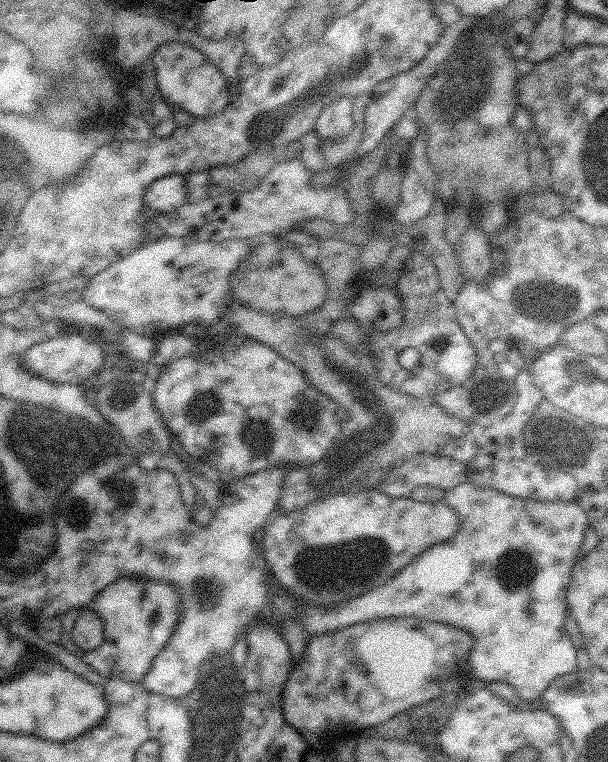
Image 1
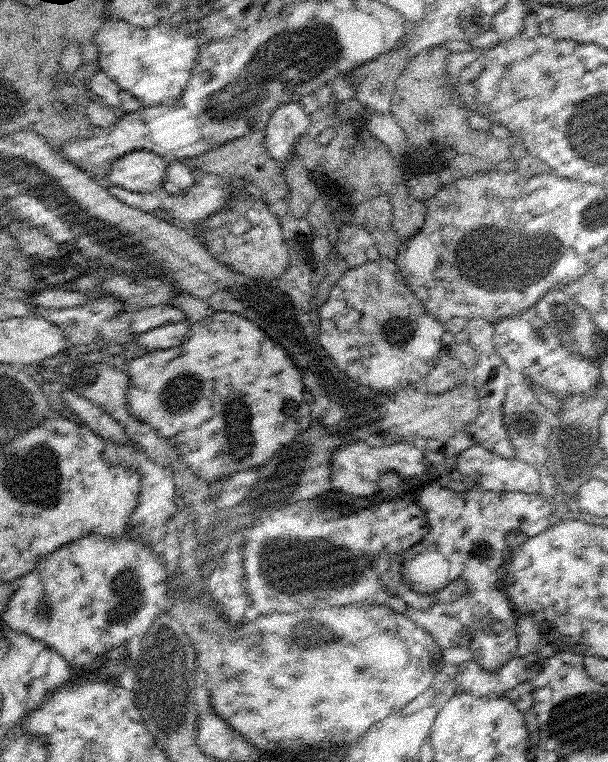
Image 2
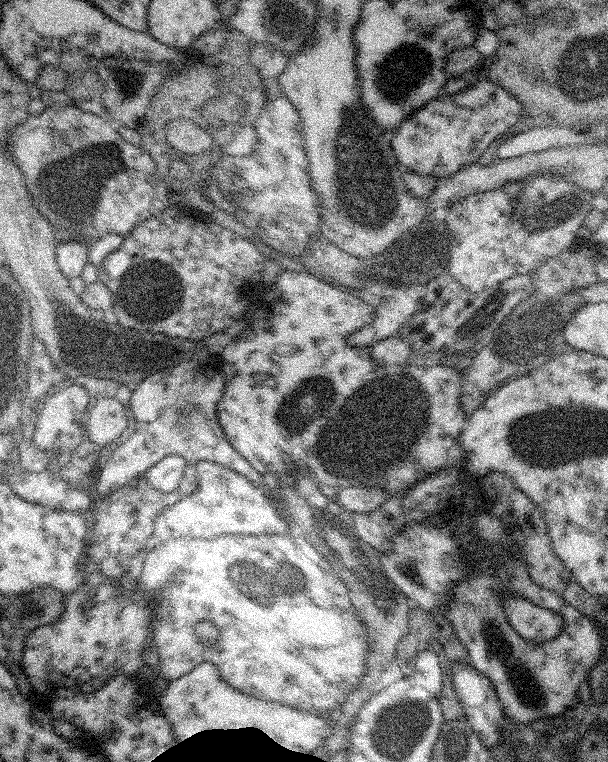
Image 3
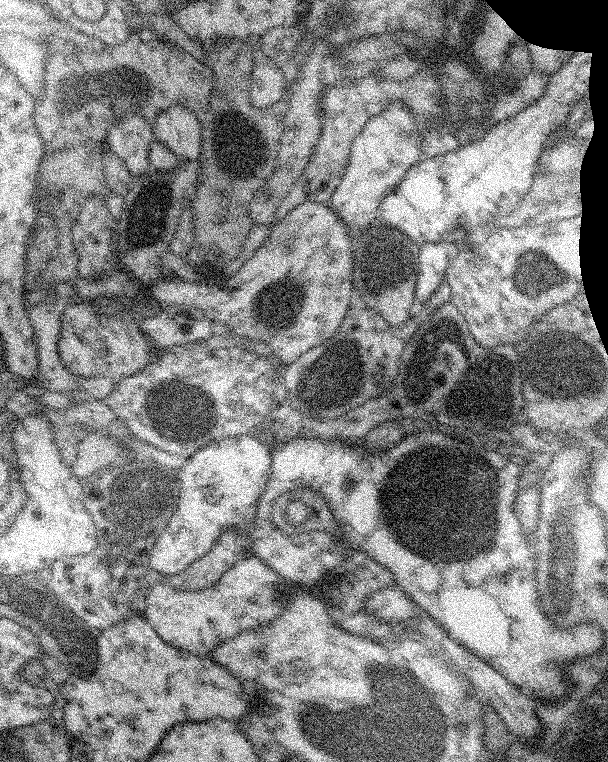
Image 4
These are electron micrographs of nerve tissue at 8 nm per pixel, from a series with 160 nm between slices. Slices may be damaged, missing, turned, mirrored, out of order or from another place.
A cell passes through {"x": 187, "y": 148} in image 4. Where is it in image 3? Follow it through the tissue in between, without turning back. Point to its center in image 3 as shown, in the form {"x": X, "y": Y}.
{"x": 181, "y": 9}

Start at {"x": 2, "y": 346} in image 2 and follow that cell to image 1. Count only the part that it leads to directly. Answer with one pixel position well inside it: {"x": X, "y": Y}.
{"x": 67, "y": 360}

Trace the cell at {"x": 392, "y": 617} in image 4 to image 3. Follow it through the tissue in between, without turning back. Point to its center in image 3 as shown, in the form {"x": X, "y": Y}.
{"x": 355, "y": 501}

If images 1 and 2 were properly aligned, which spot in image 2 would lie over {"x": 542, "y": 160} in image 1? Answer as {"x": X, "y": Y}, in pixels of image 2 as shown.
{"x": 513, "y": 138}

